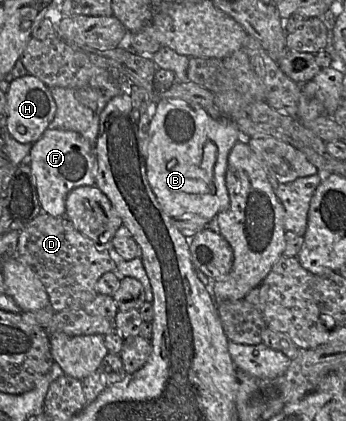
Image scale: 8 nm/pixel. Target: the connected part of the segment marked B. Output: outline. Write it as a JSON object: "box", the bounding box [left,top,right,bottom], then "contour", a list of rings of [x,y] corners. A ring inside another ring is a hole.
{"box":[142,99,243,220],"contour":[[[162,99],[156,104],[142,156],[149,185],[171,218],[192,214],[211,220],[229,208],[225,182],[228,155],[243,137],[231,121],[213,119],[198,104],[182,99]]]}

